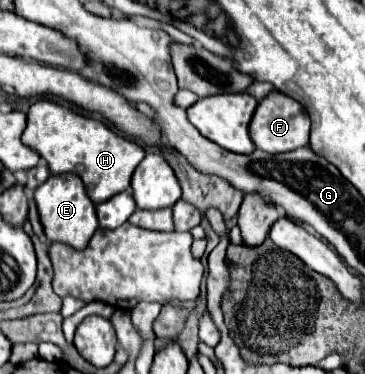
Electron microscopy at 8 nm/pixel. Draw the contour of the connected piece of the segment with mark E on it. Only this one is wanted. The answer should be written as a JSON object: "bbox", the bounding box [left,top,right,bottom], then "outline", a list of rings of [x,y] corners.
{"bbox":[34,174,98,250],"outline":[[[52,174],[42,186],[36,188],[34,198],[40,212],[40,220],[44,224],[46,238],[50,242],[64,242],[78,250],[82,250],[88,244],[90,236],[98,228],[98,218],[94,202],[88,198],[78,174]]]}

